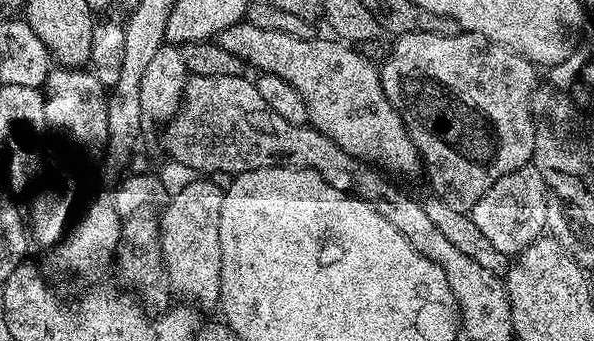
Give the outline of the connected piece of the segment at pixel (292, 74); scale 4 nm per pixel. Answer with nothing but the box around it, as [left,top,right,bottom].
[219,20,423,175]

